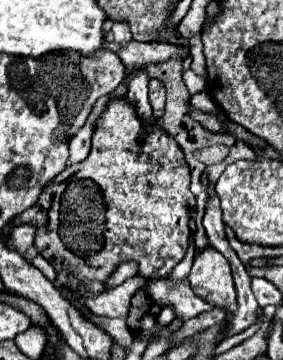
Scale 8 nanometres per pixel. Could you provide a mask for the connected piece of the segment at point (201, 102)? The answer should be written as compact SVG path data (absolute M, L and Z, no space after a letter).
M196 92L196 94L192 94L192 98L190 98L190 104L196 108L196 110L200 110L200 112L204 112L204 114L214 114L214 116L222 116L222 110L212 102L212 98L206 94L206 92Z

